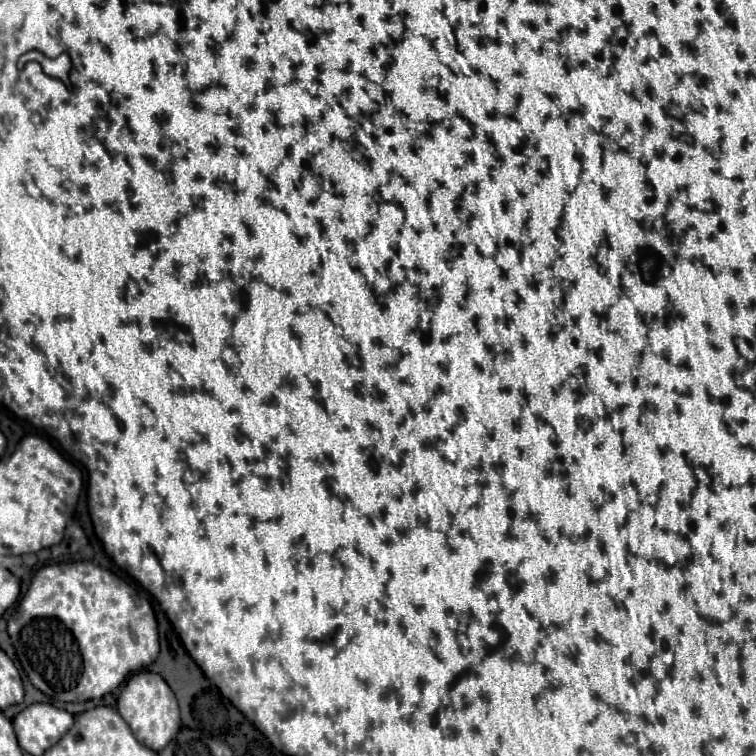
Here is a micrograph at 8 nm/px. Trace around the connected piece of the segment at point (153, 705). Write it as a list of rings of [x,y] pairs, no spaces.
[[[141,671],[127,681],[117,699],[117,711],[129,723],[135,739],[153,751],[161,751],[179,731],[177,699],[161,675],[151,671]]]

